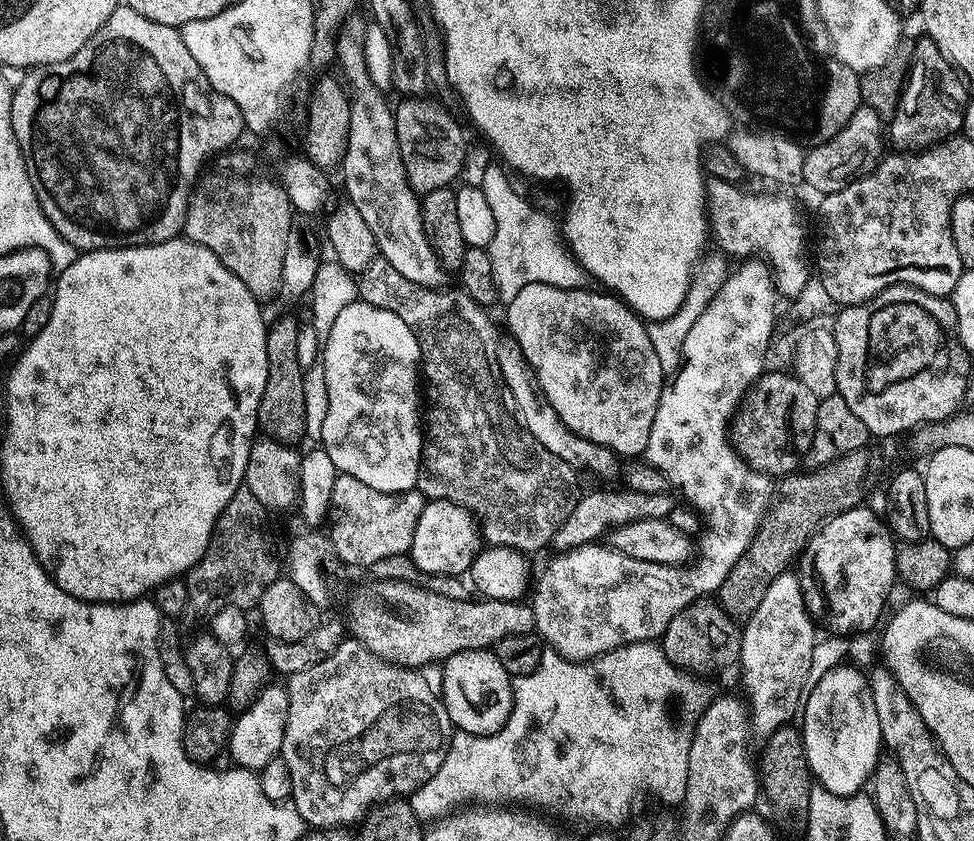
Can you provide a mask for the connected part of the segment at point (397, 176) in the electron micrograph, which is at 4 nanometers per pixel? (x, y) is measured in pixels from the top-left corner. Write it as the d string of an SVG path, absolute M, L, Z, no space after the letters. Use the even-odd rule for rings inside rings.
M353 14L344 21L336 39L336 60L344 71L343 79L352 80L349 144L342 163L344 188L352 199L349 200L351 207L356 208L366 221L366 226L370 226L379 255L390 262L390 266L394 266L398 274L402 274L404 260L412 256L412 248L404 248L404 240L420 240L420 236L408 236L408 232L423 230L424 218L420 215L417 189L406 178L402 166L393 105L388 105L387 98L368 77L368 56L364 53L364 39L368 36L368 28L358 16ZM404 252L408 252L408 256L404 256Z

